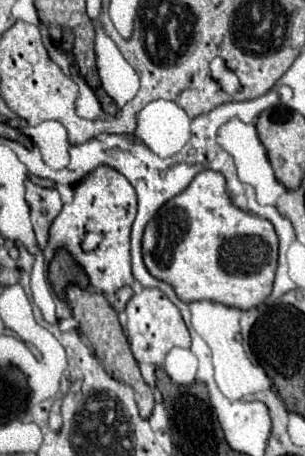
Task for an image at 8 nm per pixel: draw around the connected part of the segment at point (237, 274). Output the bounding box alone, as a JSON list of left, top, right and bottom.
[143,172,277,310]

